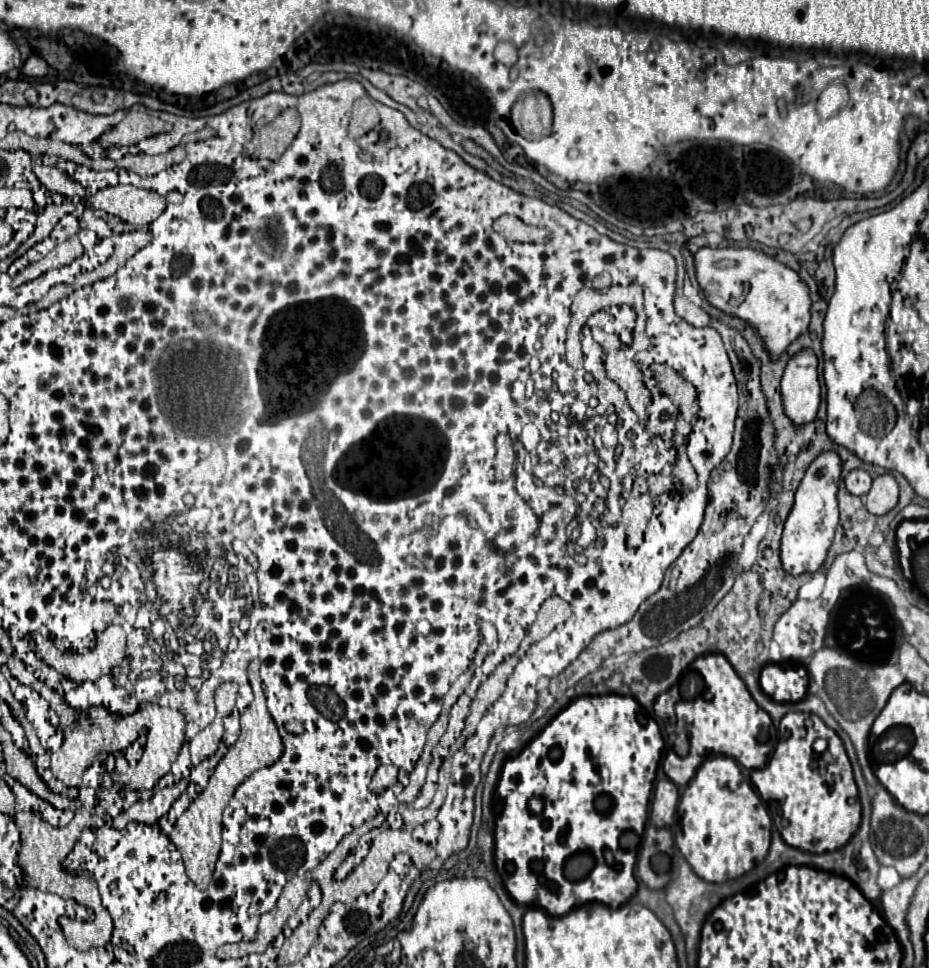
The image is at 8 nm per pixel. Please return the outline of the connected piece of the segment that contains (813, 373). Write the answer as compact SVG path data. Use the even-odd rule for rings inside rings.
M803 349L789 359L783 373L781 395L785 413L793 423L803 425L815 419L821 401L821 385L817 357L811 349Z

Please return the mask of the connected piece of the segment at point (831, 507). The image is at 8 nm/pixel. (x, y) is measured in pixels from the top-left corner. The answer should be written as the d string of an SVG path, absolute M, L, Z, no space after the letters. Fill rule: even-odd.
M823 451L823 455L817 455L813 459L811 467L805 471L805 477L795 493L795 505L785 521L783 539L781 539L783 569L791 575L799 575L803 571L813 573L825 561L827 549L833 541L835 527L839 521L837 491L839 491L841 469L843 469L843 461L839 459L839 453L837 451Z

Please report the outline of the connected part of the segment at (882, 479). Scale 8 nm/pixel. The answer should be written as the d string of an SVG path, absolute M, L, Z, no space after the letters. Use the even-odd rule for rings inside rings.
M879 475L873 479L871 491L865 495L865 507L873 515L889 513L899 499L899 485L893 475Z

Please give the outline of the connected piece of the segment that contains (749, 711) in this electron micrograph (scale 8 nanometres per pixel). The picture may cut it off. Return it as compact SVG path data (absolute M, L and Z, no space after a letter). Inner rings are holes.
M703 655L695 659L677 683L679 701L669 705L669 715L675 717L675 725L689 741L687 755L679 757L673 749L663 759L665 775L685 787L695 769L715 753L733 757L745 769L759 769L767 763L769 753L775 747L775 727L771 717L753 701L745 683L737 677L731 663L723 655Z

